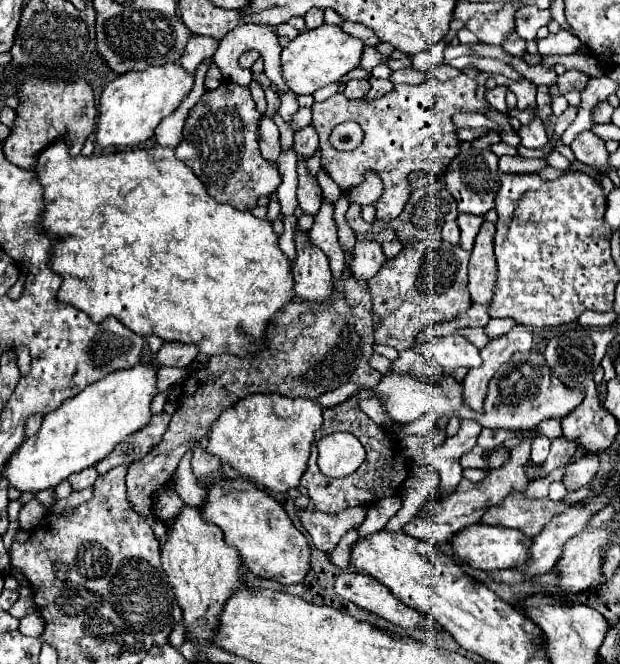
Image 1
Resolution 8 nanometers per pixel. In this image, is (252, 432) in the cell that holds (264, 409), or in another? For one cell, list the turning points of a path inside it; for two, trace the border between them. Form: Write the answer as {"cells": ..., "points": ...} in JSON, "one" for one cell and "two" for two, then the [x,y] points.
{"cells":"one","points":[[260,422]]}

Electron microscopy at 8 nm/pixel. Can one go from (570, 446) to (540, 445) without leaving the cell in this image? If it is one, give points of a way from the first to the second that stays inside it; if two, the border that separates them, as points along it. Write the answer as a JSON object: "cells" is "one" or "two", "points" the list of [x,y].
{"cells":"two","points":[[541,464],[547,459],[549,448],[551,447],[551,440]]}

